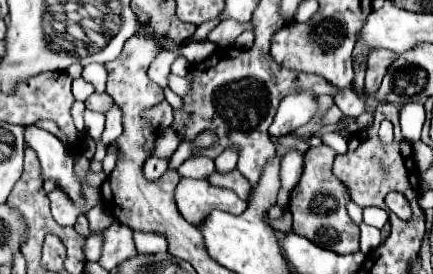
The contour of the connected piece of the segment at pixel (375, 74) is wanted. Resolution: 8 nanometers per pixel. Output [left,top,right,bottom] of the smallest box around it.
[364,50,394,96]

